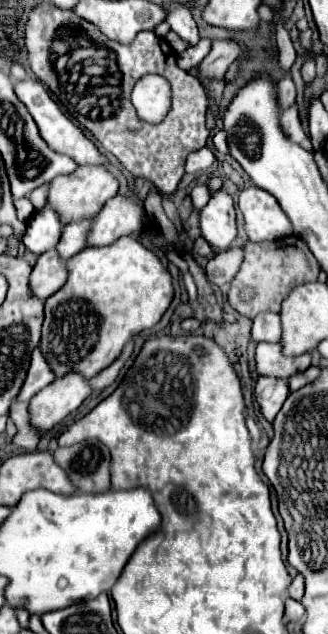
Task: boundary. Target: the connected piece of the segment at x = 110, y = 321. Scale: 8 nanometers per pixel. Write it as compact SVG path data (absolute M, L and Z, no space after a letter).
M120 237L106 247L86 247L84 251L66 261L66 271L66 283L44 301L46 319L40 339L40 351L56 377L70 371L78 371L86 379L98 375L120 355L124 343L132 339L134 333L154 327L174 299L172 275L166 267L162 267L158 257L150 249L146 249L136 237Z

